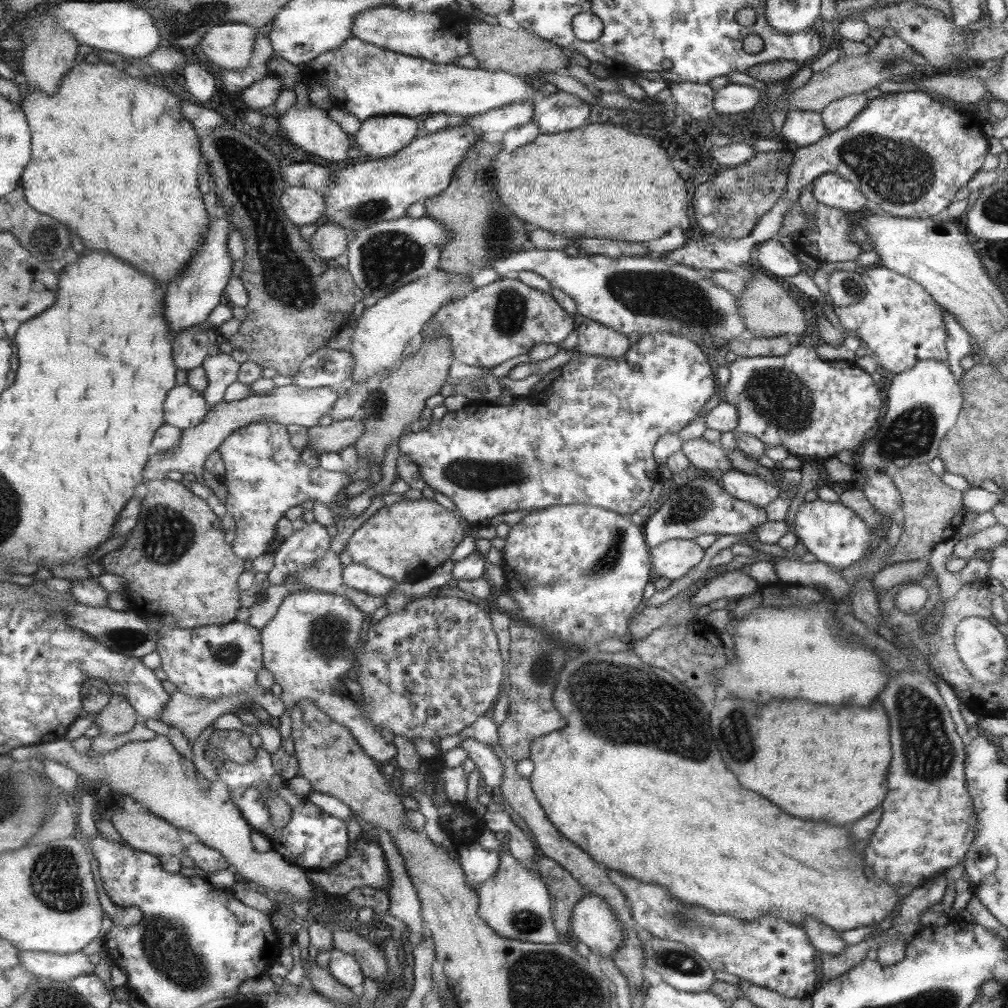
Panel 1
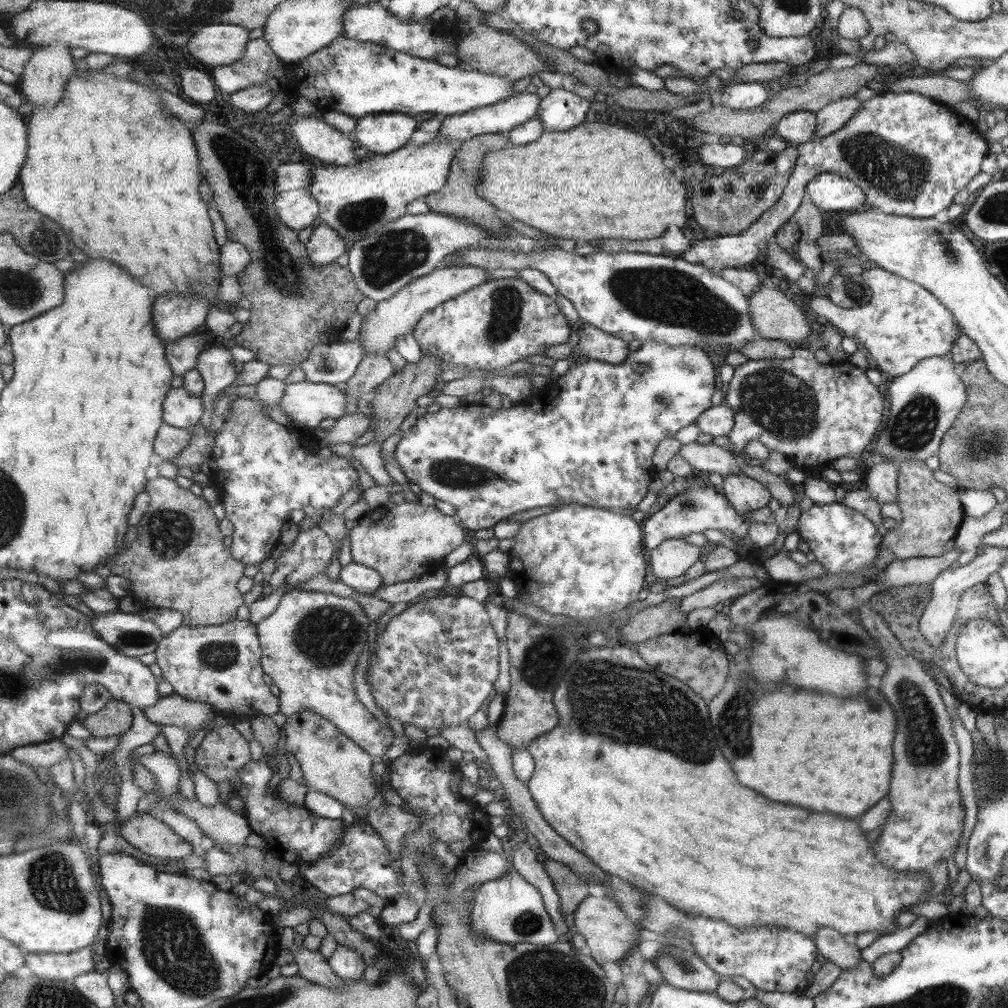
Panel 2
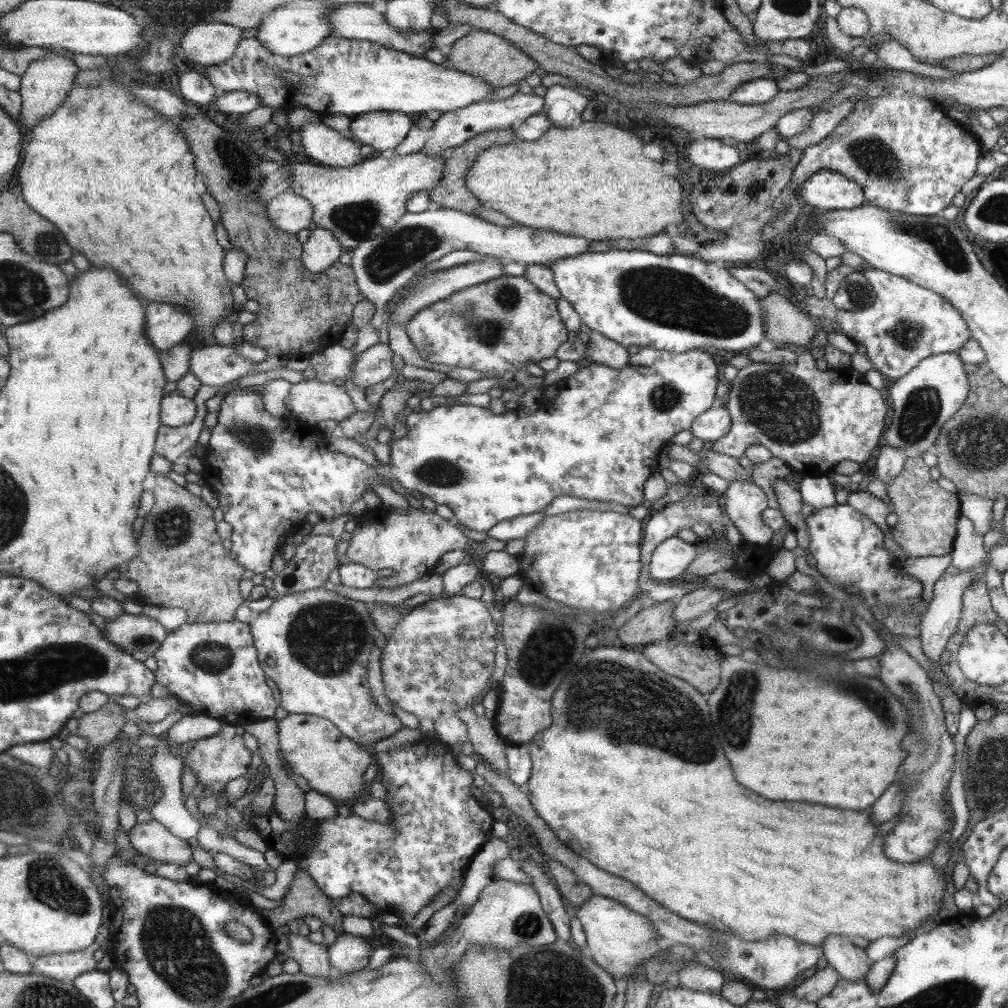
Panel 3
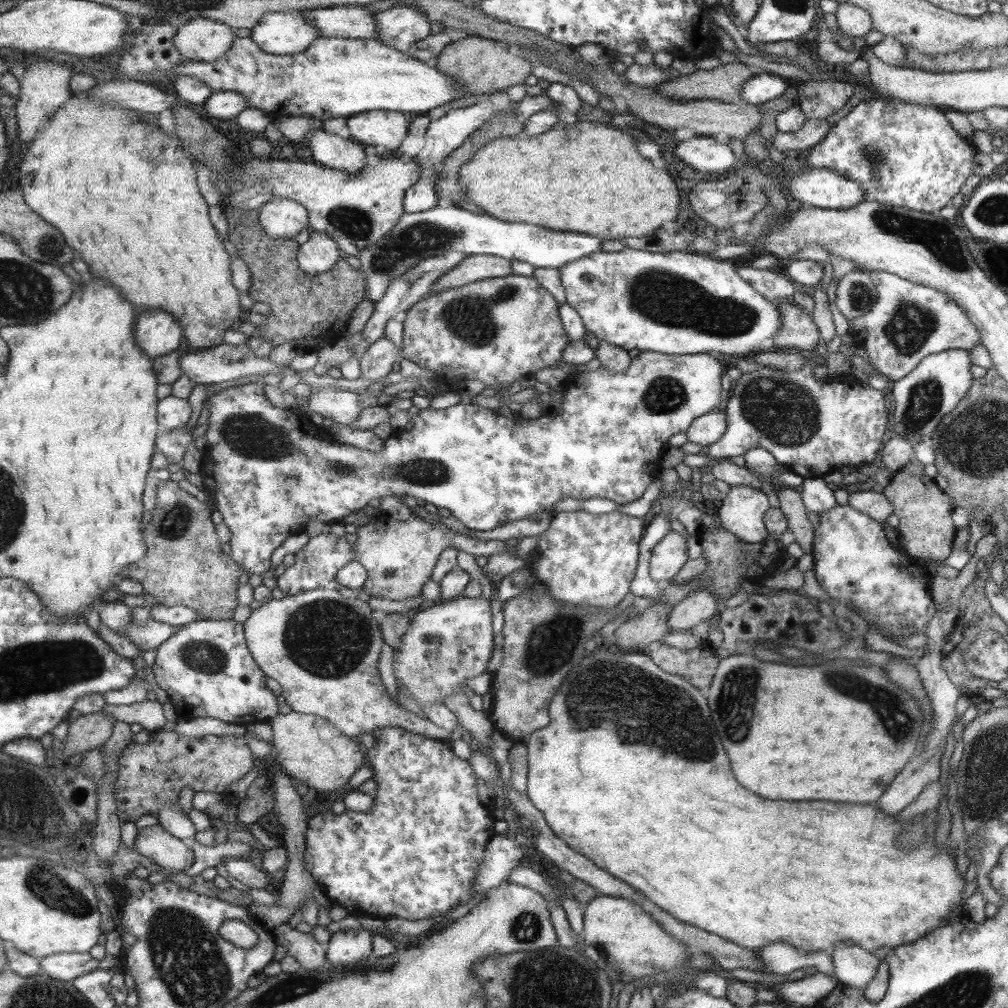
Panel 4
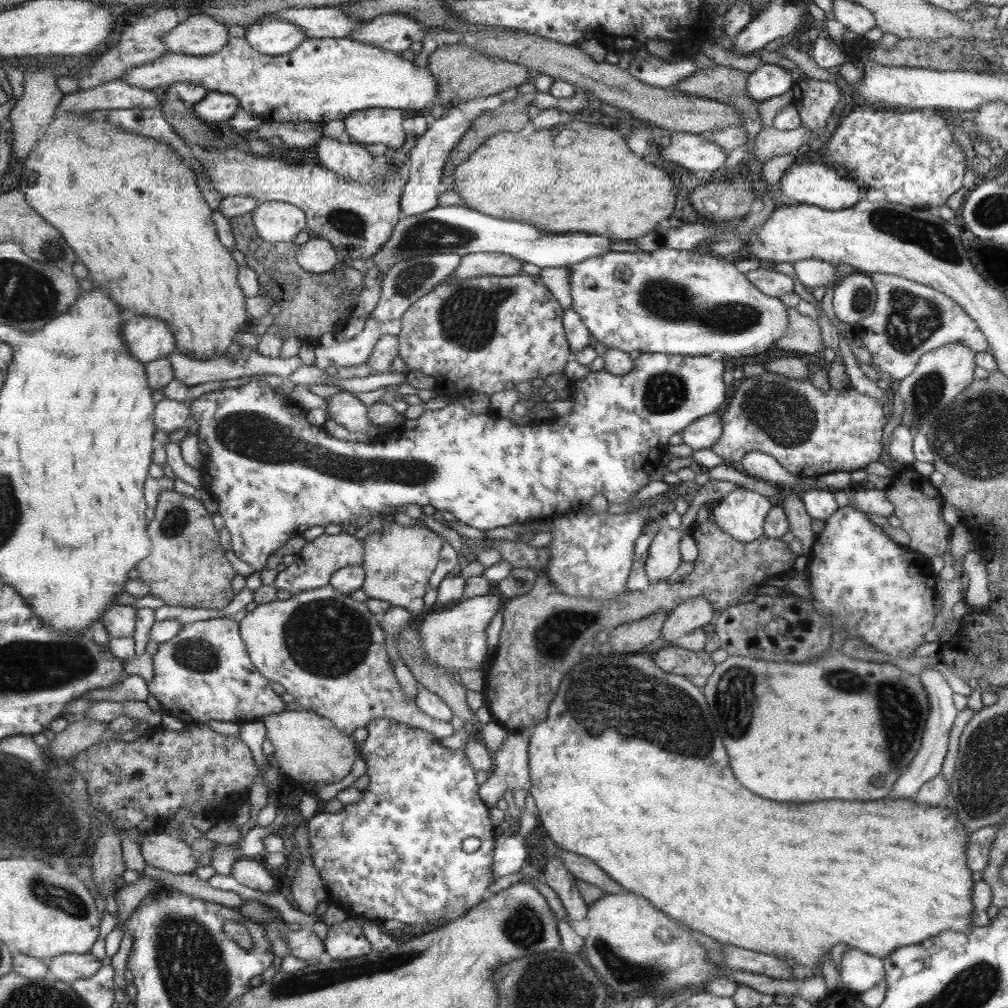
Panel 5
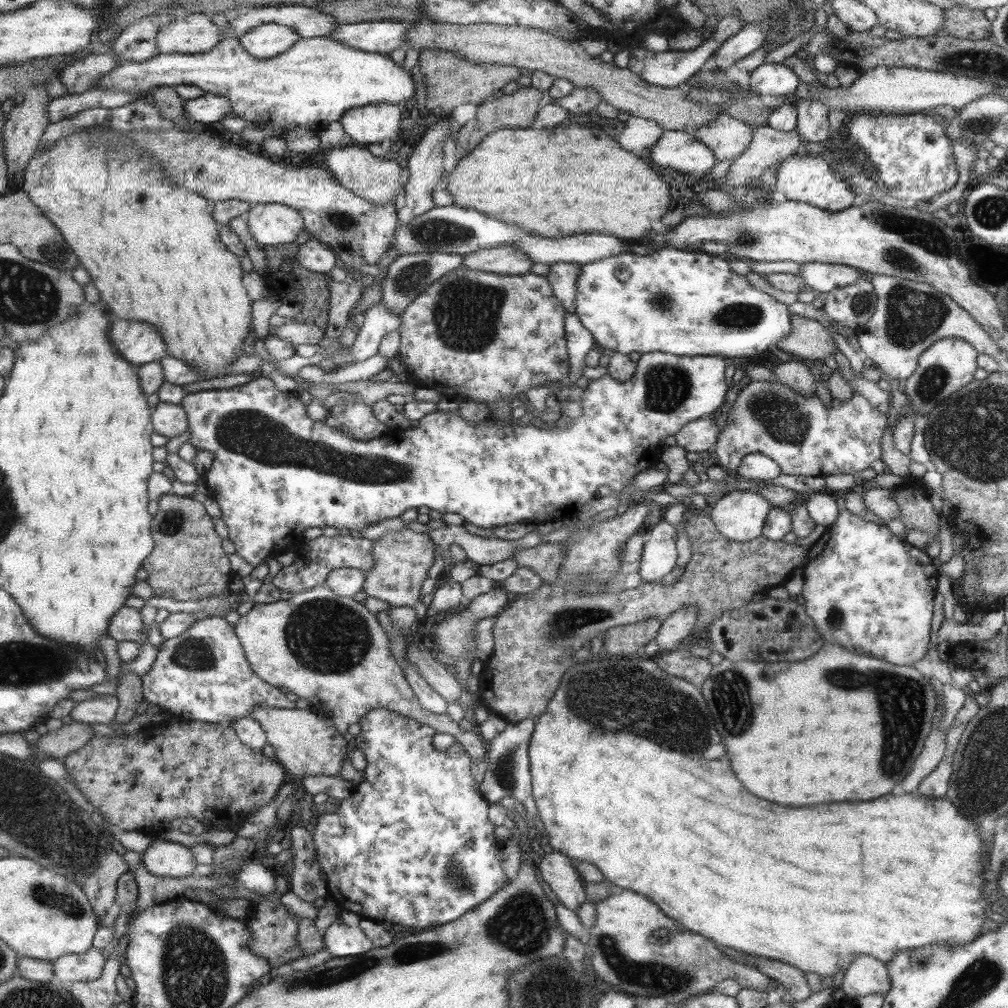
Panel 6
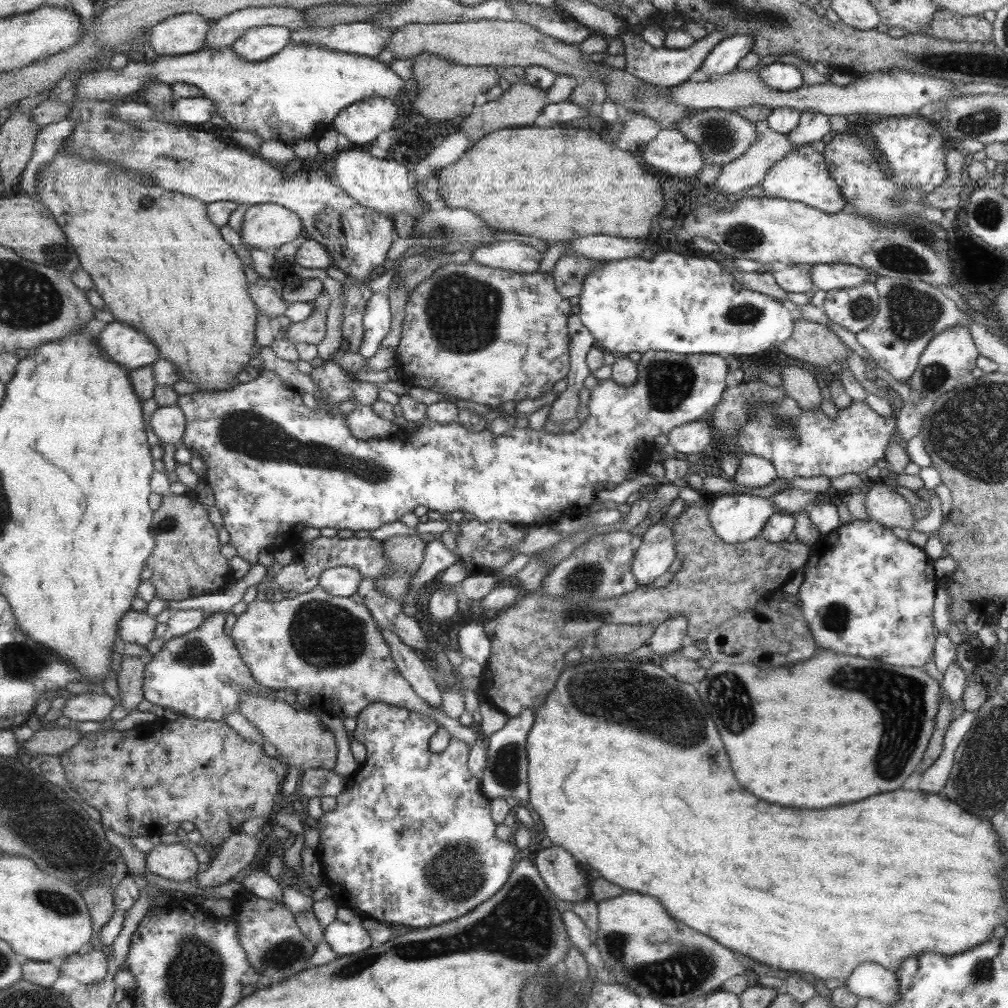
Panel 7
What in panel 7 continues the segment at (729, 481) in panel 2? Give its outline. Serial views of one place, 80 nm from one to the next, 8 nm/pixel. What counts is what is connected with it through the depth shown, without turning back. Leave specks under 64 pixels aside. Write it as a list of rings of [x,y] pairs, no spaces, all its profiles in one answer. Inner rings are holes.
[[[726,494],[710,503],[709,520],[715,532],[729,544],[760,536],[770,517],[777,512],[773,501],[749,494]]]

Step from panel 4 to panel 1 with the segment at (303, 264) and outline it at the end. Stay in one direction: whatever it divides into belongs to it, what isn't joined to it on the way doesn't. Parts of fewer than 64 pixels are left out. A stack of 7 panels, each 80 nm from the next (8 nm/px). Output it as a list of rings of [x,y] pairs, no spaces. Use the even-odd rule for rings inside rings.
[[[323,220],[311,236],[309,243],[321,258],[331,260],[347,254],[351,237],[346,228]]]

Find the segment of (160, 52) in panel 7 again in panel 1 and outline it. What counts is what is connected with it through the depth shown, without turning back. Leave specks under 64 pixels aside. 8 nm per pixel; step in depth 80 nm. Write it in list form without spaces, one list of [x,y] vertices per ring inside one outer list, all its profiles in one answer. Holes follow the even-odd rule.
[[[245,22],[214,26],[204,35],[199,50],[222,69],[244,69],[255,56],[257,29]]]

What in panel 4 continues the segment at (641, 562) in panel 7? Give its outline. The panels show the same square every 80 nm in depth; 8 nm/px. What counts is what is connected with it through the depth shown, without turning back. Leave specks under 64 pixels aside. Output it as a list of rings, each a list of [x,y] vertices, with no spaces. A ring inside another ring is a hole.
[[[669,531],[655,544],[650,554],[649,573],[658,584],[667,583],[687,562],[688,535]]]

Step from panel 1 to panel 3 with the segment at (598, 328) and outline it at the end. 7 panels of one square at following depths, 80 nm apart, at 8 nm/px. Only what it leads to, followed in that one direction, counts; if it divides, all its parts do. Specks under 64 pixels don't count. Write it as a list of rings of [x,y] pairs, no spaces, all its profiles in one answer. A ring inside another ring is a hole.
[[[589,329],[588,335],[589,340],[585,346],[591,362],[607,365],[613,369],[623,368],[628,363],[630,355],[627,353],[627,348],[605,338],[595,330]]]

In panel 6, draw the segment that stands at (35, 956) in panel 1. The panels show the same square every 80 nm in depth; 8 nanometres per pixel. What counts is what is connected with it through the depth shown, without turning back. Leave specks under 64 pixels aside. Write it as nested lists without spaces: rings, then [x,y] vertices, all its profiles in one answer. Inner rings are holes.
[[[91,947],[81,954],[66,954],[54,962],[55,977],[58,980],[72,982],[91,982],[99,980],[108,958],[101,949]]]

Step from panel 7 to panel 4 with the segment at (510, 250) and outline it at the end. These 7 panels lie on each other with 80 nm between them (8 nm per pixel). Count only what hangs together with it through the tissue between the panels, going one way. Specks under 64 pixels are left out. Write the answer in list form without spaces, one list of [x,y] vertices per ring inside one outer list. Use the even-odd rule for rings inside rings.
[[[465,255],[459,264],[440,276],[427,295],[476,280],[511,275],[511,261],[491,255]]]

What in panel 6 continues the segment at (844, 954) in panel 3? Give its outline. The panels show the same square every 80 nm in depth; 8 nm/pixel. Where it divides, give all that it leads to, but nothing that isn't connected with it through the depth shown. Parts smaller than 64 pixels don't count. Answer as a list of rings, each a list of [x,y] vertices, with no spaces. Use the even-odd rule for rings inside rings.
[[[863,955],[858,956],[858,958],[846,968],[842,976],[842,983],[839,987],[843,989],[843,994],[845,994],[849,1000],[856,1000],[858,997],[877,994],[877,992],[881,992],[883,996],[887,995],[890,989],[890,980],[888,979],[888,972],[883,962],[871,956]]]

